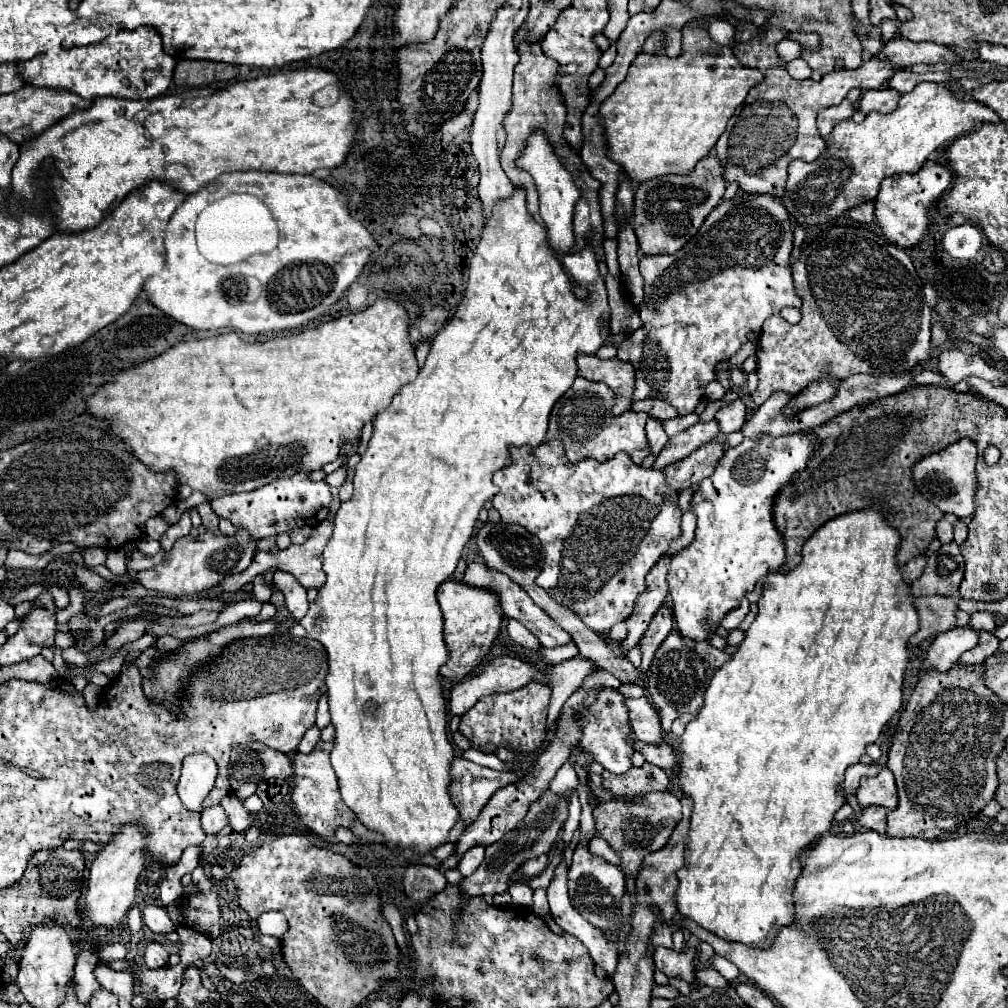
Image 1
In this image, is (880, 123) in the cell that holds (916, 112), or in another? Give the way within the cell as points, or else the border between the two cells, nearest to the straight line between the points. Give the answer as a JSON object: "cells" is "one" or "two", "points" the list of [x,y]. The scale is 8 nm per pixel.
{"cells":"one","points":[[896,117]]}

